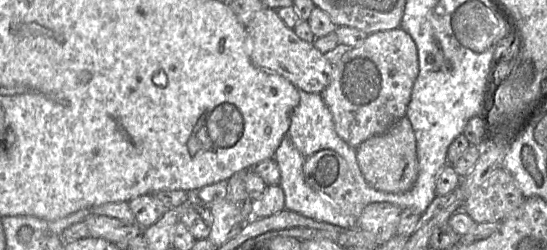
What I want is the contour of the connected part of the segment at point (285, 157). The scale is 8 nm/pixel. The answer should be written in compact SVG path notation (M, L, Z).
M288 131L274 154L274 158L280 169L280 187L285 195L285 209L298 213L313 220L328 223L345 229L356 227L356 218L342 213L339 206L328 195L313 190L305 181L303 165L307 157L304 157L293 145L288 136Z

